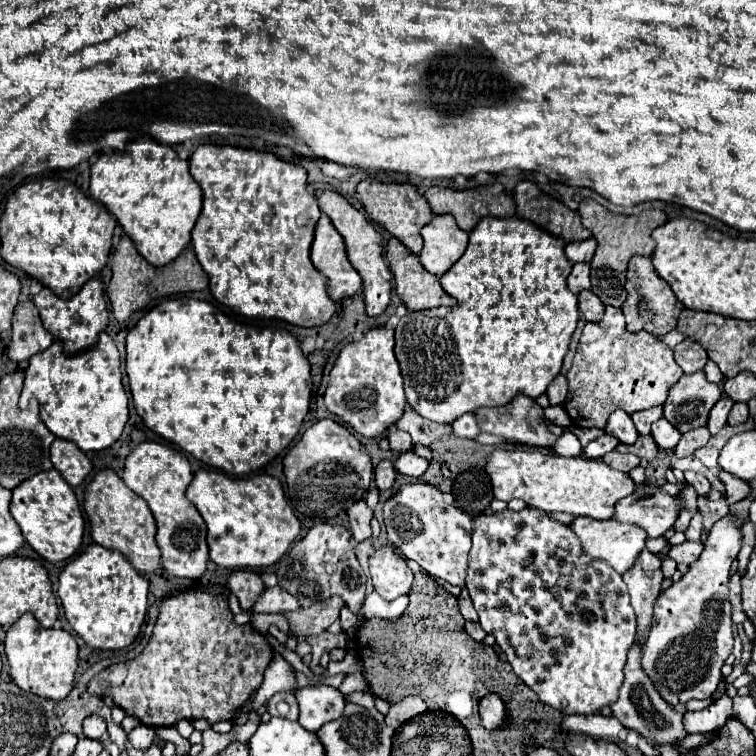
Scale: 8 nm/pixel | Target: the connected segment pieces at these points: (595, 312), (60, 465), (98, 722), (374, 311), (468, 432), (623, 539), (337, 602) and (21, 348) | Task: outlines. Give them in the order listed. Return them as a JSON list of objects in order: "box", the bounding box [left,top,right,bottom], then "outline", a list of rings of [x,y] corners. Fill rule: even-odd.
[{"box":[578,290,604,322],"outline":[[[582,290],[578,294],[578,306],[580,306],[580,314],[582,318],[586,318],[588,322],[598,322],[604,316],[604,304],[600,302],[600,298],[590,292],[590,290]]]},{"box":[50,438,92,488],"outline":[[[56,438],[50,446],[50,460],[54,464],[54,468],[62,474],[62,478],[74,488],[78,486],[92,470],[92,462],[86,454],[82,454],[82,450],[78,450],[78,446],[74,446],[74,442]]]},{"box":[82,716,106,740],"outline":[[[88,716],[82,726],[84,726],[84,736],[86,738],[100,740],[100,736],[106,732],[106,722],[100,716]]]},{"box":[318,190,392,316],"outline":[[[324,190],[320,196],[318,196],[318,204],[320,204],[320,210],[324,214],[330,216],[330,220],[334,222],[336,230],[340,232],[340,236],[344,238],[344,244],[346,244],[346,252],[348,252],[348,260],[350,264],[356,268],[356,272],[362,276],[364,280],[364,298],[366,298],[366,312],[368,316],[378,316],[386,310],[388,302],[390,302],[390,280],[392,280],[392,272],[390,268],[386,266],[384,262],[384,256],[382,256],[382,236],[374,230],[374,226],[366,220],[366,216],[362,212],[358,212],[344,196],[340,196],[338,192],[334,190]]]},{"box":[450,412,480,438],"outline":[[[472,412],[458,416],[450,426],[452,426],[454,436],[460,436],[460,438],[474,438],[480,434],[480,428],[478,428]]]},{"box":[570,516,646,574],"outline":[[[578,516],[570,524],[570,530],[574,530],[574,534],[578,534],[578,542],[582,542],[582,548],[586,550],[586,554],[590,554],[592,558],[602,558],[614,570],[618,570],[618,574],[624,574],[628,568],[632,568],[638,552],[644,548],[644,542],[646,542],[646,534],[638,526],[622,524],[622,522],[616,522],[614,518],[594,520],[594,518]]]},{"box":[284,596,344,636],"outline":[[[332,596],[332,598],[326,598],[322,602],[312,604],[308,608],[284,612],[284,616],[290,622],[290,632],[294,636],[316,636],[316,634],[328,630],[328,626],[334,620],[338,620],[342,606],[344,606],[342,598]]]},{"box":[8,300,54,362],"outline":[[[32,300],[16,306],[12,318],[12,340],[8,346],[8,356],[14,362],[28,360],[30,356],[46,350],[54,342],[52,334],[42,326],[38,310]]]}]

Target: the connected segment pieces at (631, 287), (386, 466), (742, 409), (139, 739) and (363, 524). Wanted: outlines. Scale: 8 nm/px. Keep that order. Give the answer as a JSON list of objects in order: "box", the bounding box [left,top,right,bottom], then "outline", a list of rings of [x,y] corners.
[{"box":[622,256,684,336],"outline":[[[632,256],[628,264],[628,274],[626,274],[626,292],[628,292],[628,300],[624,302],[622,312],[626,316],[626,328],[630,332],[646,330],[654,336],[664,336],[676,328],[678,314],[684,306],[678,298],[674,298],[674,292],[670,290],[668,282],[664,282],[664,278],[656,274],[652,266],[652,258]]]},{"box":[374,460,396,490],"outline":[[[382,460],[376,470],[374,470],[374,480],[376,480],[376,486],[380,490],[386,490],[386,488],[392,488],[394,484],[394,478],[396,478],[396,470],[392,466],[390,460]]]},{"box":[728,402,748,426],"outline":[[[738,402],[734,408],[732,408],[732,412],[730,412],[730,418],[728,418],[728,424],[730,426],[736,426],[736,424],[742,424],[742,422],[746,422],[748,420],[748,406],[746,404],[742,404],[742,402]]]},{"box":[128,724,156,750],"outline":[[[144,724],[136,726],[136,728],[128,734],[128,740],[132,742],[132,746],[134,746],[134,748],[140,748],[140,750],[148,750],[148,748],[154,744],[154,738],[156,738],[154,728],[144,726]]]},{"box":[348,500,372,542],"outline":[[[358,500],[348,510],[348,522],[350,522],[350,530],[356,542],[370,538],[370,520],[372,520],[372,510],[366,506],[364,500]]]}]

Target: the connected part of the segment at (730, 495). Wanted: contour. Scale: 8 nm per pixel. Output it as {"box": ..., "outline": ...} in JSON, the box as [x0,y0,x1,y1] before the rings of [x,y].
{"box":[720,470,750,506],"outline":[[[720,470],[720,480],[726,486],[726,502],[728,502],[728,506],[740,502],[750,492],[750,484],[748,482],[744,482],[744,480],[740,480],[740,478],[724,472],[724,470]]]}

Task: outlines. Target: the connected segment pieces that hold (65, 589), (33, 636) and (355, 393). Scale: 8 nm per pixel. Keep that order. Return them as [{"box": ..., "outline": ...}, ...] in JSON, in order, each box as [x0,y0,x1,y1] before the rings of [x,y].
[{"box":[58,544,148,650],"outline":[[[90,544],[86,552],[76,556],[62,570],[58,582],[58,596],[64,606],[64,616],[86,644],[100,650],[118,650],[132,644],[146,616],[148,580],[138,574],[118,550]]]},{"box":[4,614,78,700],"outline":[[[24,614],[6,632],[4,650],[10,664],[10,676],[22,690],[50,700],[62,700],[72,690],[78,668],[78,644],[70,632],[44,628],[32,614]]]},{"box":[324,328,406,438],"outline":[[[372,328],[360,342],[352,342],[340,352],[328,376],[324,404],[342,422],[368,438],[380,436],[402,416],[406,396],[400,366],[394,358],[394,330]]]}]

